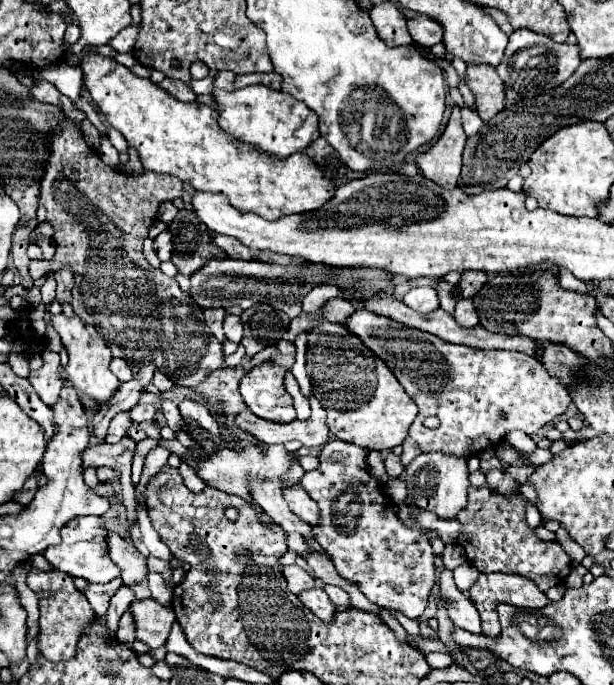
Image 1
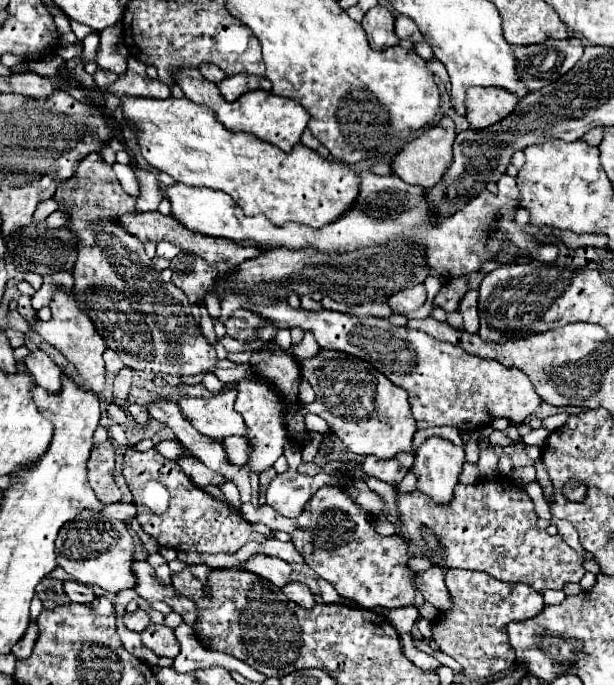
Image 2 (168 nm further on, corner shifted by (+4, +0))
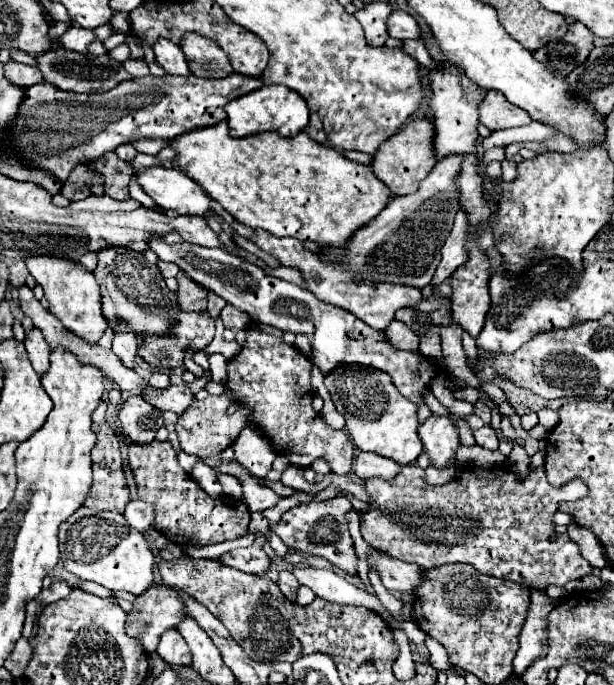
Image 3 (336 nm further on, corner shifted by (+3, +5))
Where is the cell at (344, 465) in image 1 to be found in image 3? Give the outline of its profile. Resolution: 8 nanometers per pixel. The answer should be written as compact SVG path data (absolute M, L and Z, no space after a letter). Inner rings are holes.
M335 497L329 501L319 501L319 503L309 503L309 505L299 505L289 509L287 513L281 515L279 523L271 525L271 531L291 549L301 551L301 553L311 553L327 559L341 571L347 571L351 575L357 575L357 557L355 557L355 547L353 539L347 531L347 519L345 513L351 509L351 503L345 497Z

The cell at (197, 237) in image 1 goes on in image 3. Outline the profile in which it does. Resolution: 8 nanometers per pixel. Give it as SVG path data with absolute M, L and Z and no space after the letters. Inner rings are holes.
M185 273L177 275L179 281L179 291L177 291L177 299L179 299L179 307L181 311L193 311L193 313L203 313L207 309L207 289L203 289L201 285L193 283Z

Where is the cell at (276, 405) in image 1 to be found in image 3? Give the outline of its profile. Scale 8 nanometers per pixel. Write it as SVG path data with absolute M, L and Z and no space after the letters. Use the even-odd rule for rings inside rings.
M245 427L241 431L237 441L233 443L233 453L237 455L237 461L259 479L267 477L267 473L271 471L271 463L277 457L271 441L255 427Z

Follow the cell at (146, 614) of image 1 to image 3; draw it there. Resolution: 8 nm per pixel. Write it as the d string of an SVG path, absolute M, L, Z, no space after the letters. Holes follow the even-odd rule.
M171 629L171 631L161 635L157 653L169 665L189 665L191 663L191 651L187 649L187 643L181 637L181 633L175 631L175 629Z

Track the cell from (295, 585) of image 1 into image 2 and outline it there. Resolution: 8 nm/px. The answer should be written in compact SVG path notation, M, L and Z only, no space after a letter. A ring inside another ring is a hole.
M262 554L252 556L244 568L270 580L278 588L286 586L290 582L290 574L292 574L292 568L288 562L284 562L280 558L272 558L272 556L262 556Z

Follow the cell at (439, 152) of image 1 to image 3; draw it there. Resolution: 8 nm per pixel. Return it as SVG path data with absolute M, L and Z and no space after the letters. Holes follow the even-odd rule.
M415 119L409 121L395 137L389 137L375 155L371 157L373 173L395 193L395 195L409 195L415 193L419 183L431 173L435 167L435 153L433 153L433 123L429 119Z

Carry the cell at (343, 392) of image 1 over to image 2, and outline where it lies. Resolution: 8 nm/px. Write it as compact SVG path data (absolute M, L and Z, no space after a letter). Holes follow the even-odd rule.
M318 350L316 356L302 362L302 376L314 388L316 400L302 404L297 413L322 416L348 452L358 456L372 454L382 460L394 458L398 452L412 452L416 420L410 412L408 392L394 386L366 360L342 354L340 350Z

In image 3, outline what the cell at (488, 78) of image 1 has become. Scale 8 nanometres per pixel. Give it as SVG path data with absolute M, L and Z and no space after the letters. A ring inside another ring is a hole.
M487 91L483 103L479 105L479 119L489 131L523 127L523 125L531 123L527 113L523 109L511 105L499 91Z

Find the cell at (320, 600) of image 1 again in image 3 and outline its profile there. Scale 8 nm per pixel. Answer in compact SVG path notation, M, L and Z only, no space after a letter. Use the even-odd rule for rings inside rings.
M281 571L277 585L279 585L281 593L283 593L289 601L295 601L295 591L297 591L299 583L297 583L297 579L295 579L295 575L293 575L291 571Z

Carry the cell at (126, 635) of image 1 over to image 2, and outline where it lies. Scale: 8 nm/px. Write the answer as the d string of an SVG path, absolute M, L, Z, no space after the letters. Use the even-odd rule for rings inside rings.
M136 610L136 612L124 612L122 616L122 622L128 630L134 630L134 632L142 632L148 624L150 624L150 618L144 610Z

